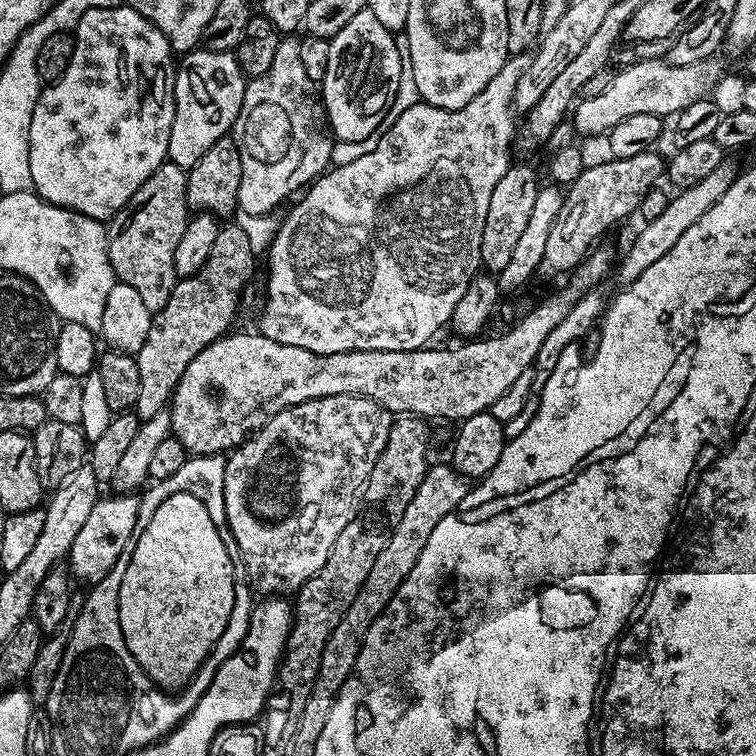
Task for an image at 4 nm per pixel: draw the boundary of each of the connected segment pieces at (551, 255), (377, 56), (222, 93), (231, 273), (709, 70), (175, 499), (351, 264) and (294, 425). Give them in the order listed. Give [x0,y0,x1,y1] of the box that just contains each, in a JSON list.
[[539,150,666,276],[322,7,406,144],[168,46,246,170],[134,223,256,420],[570,58,726,137],[118,492,238,690],[258,54,532,354],[224,394,393,598]]

